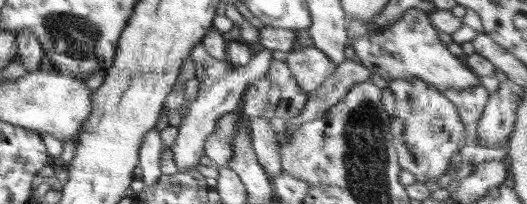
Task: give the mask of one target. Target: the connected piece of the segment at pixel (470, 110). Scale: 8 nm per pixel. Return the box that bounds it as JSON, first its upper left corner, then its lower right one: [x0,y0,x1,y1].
[438,83,489,125]

